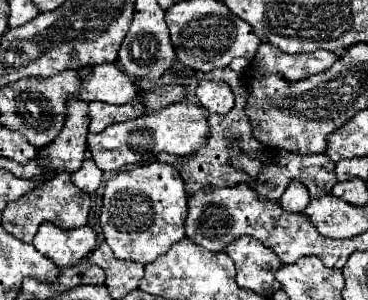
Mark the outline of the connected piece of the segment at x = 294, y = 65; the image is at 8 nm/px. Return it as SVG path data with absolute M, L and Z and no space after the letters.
M263 43L255 53L253 67L261 73L277 73L289 83L295 83L299 79L305 79L309 75L317 75L329 69L335 61L337 61L337 55L325 49L319 49L315 53L287 55L277 47Z

